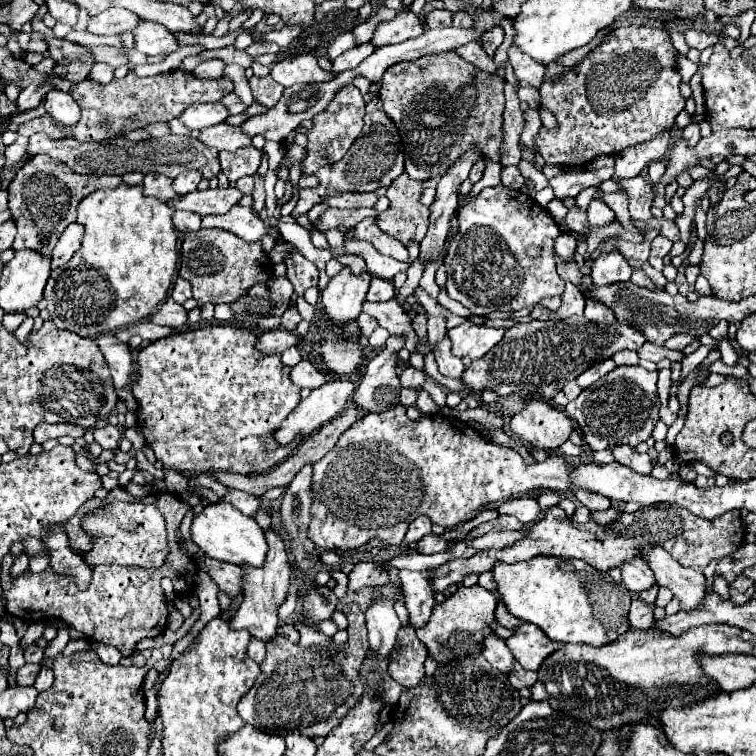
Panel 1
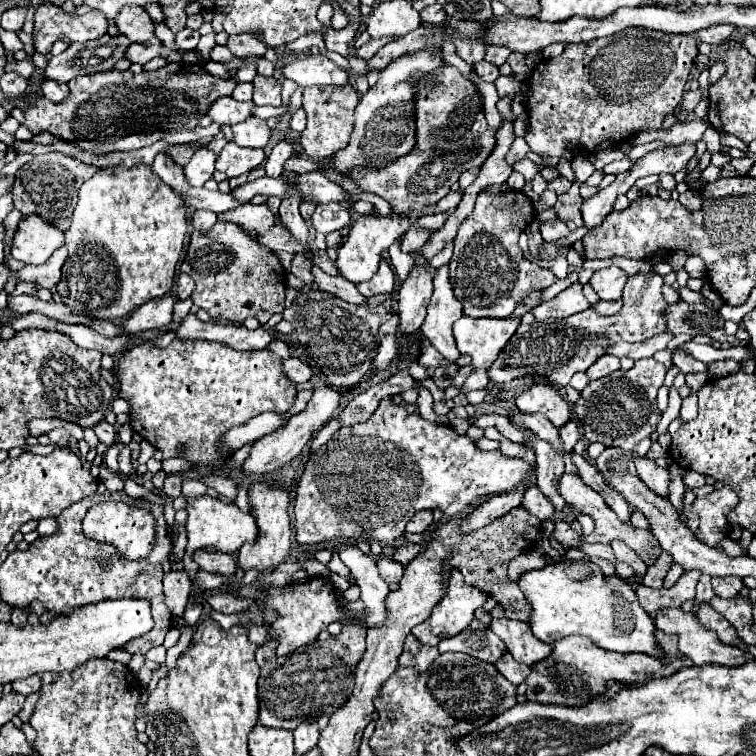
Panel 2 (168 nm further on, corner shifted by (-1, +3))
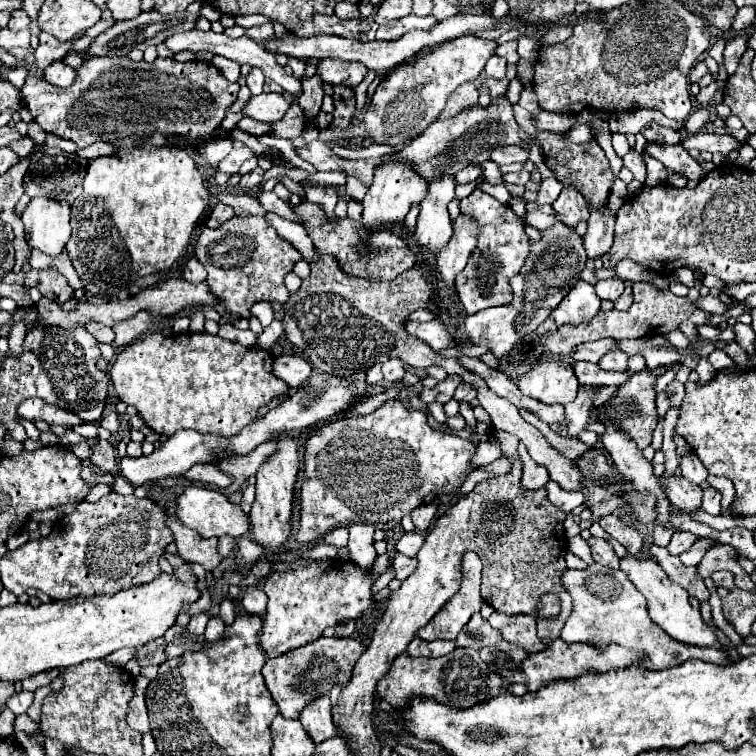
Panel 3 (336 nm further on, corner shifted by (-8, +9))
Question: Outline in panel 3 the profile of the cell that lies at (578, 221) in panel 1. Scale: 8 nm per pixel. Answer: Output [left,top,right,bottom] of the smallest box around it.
[552,188,590,226]

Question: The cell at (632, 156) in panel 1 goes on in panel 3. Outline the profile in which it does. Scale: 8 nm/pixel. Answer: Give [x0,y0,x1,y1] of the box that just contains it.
[724,36,746,74]

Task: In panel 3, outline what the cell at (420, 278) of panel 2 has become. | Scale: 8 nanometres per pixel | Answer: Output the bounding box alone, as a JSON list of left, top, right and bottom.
[416,174,456,254]

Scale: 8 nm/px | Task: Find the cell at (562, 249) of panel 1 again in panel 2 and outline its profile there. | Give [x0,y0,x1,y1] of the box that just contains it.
[539,220,569,242]

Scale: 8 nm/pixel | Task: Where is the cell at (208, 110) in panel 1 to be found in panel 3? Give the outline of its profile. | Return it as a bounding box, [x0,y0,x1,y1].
[244,94,292,122]

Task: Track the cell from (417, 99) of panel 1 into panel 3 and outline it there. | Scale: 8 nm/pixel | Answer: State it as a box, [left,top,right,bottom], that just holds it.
[440,82,478,120]

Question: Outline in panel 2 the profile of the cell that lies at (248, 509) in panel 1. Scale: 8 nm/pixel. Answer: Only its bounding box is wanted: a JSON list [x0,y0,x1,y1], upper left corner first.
[201,474,239,500]

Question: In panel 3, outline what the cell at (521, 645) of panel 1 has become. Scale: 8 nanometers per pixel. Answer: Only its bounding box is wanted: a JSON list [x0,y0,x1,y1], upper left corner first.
[488,612,546,652]

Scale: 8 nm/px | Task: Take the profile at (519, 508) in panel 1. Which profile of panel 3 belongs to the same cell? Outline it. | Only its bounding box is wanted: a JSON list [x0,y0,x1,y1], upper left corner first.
[546,480,584,512]

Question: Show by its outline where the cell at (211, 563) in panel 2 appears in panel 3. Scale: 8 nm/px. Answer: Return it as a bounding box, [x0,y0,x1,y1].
[166,514,220,570]

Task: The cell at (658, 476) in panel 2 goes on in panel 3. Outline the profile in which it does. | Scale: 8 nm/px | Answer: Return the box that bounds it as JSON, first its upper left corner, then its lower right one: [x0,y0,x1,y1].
[664,478,702,514]

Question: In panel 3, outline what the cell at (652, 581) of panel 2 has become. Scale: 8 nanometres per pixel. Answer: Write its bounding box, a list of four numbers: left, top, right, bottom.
[666,532,696,556]

